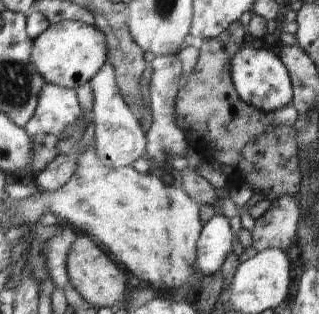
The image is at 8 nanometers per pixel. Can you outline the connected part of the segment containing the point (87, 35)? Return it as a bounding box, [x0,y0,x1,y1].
[30,20,108,90]

